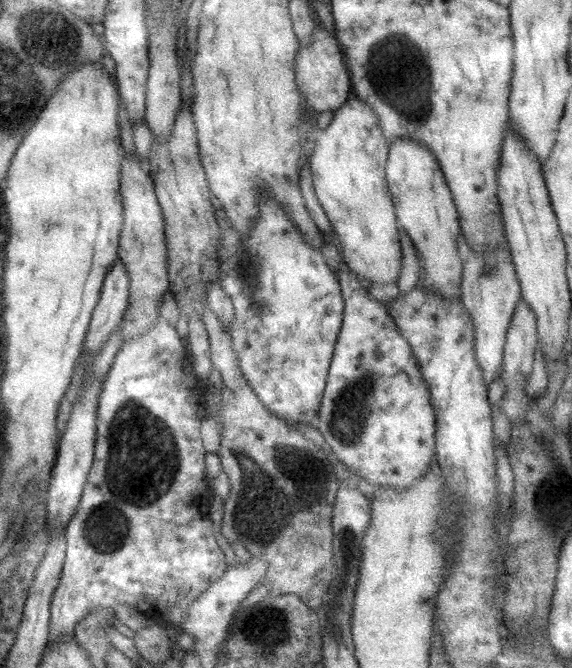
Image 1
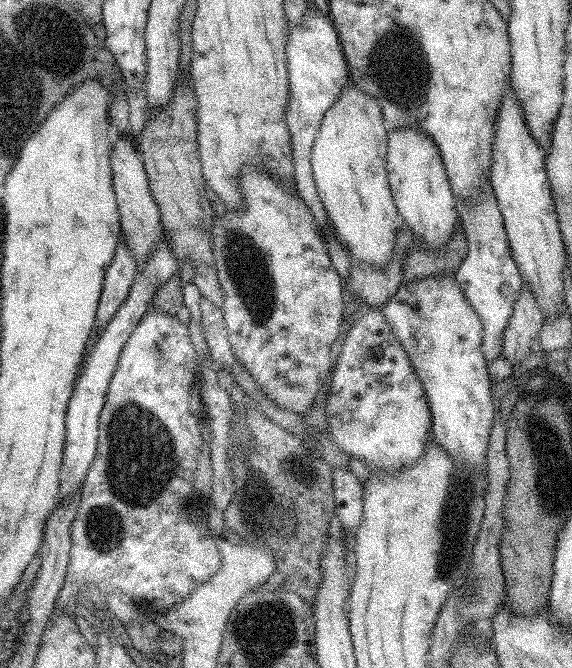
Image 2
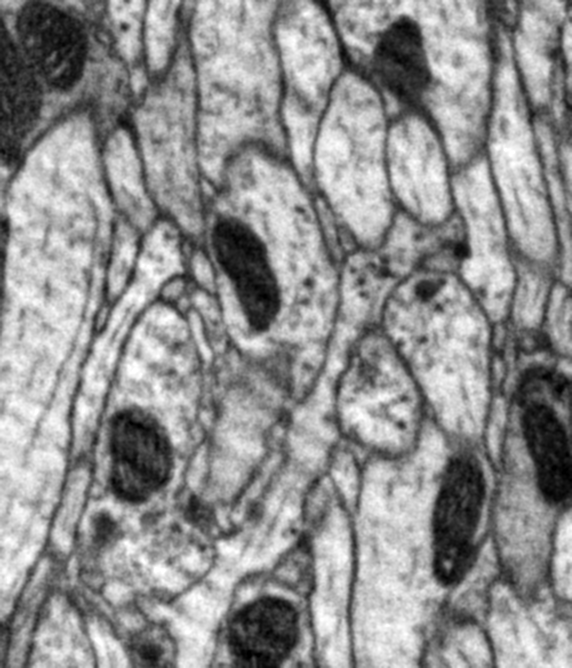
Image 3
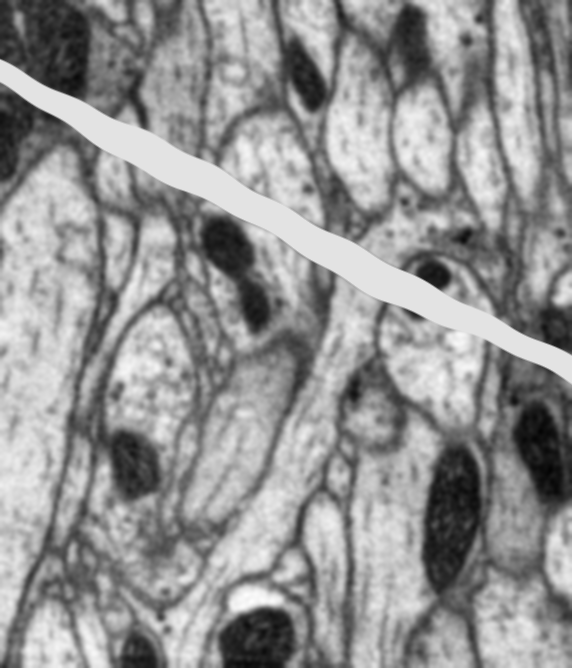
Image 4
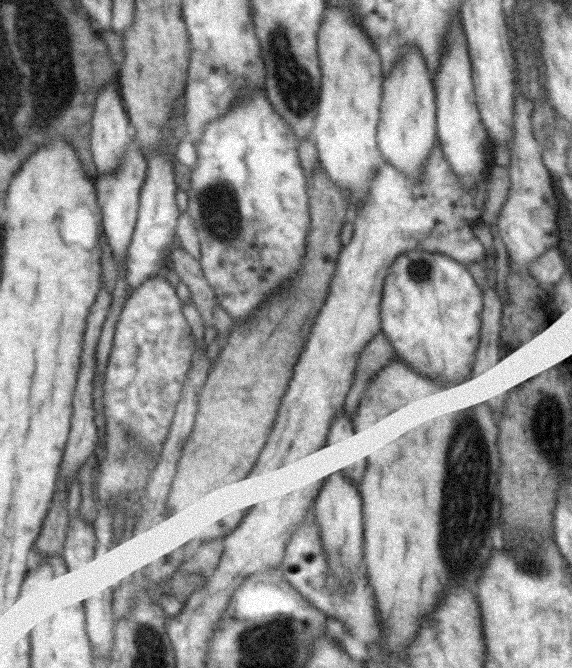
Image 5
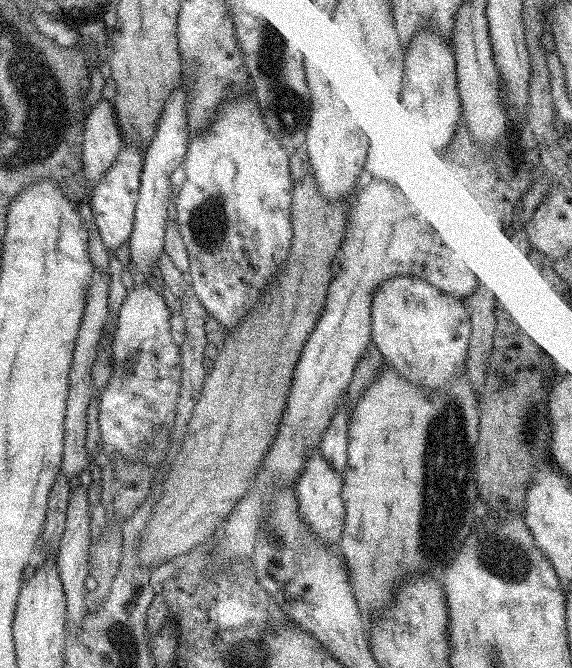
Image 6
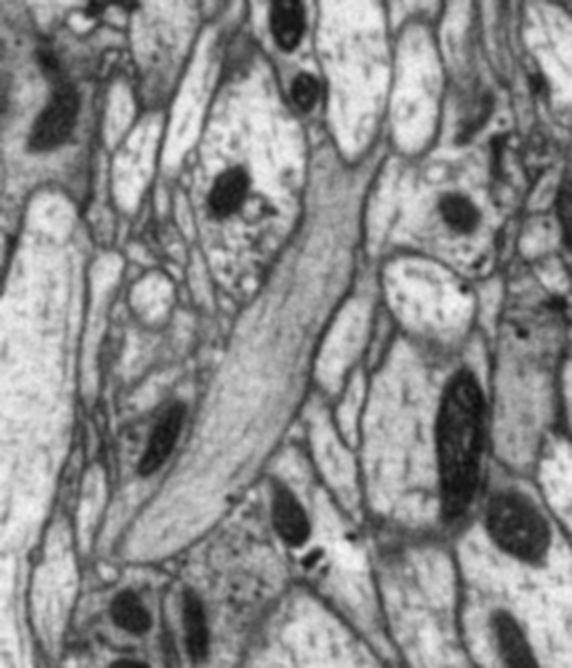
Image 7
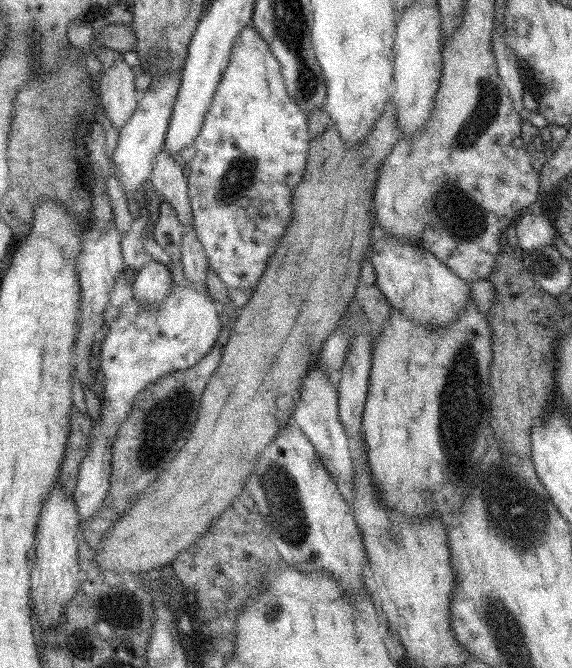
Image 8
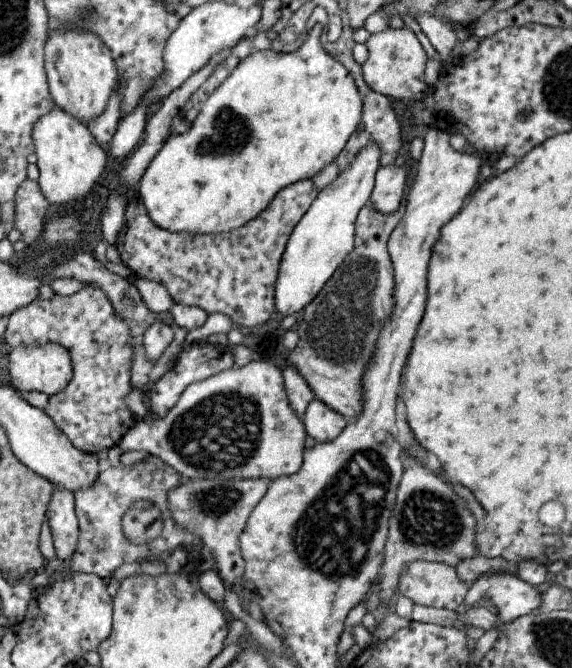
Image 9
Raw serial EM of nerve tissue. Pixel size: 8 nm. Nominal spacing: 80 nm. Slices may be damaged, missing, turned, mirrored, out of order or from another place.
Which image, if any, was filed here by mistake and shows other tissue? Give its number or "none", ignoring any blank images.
9

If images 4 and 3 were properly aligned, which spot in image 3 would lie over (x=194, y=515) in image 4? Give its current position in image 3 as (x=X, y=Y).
(x=199, y=505)

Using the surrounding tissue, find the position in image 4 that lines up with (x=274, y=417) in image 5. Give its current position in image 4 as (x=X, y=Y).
(x=273, y=438)

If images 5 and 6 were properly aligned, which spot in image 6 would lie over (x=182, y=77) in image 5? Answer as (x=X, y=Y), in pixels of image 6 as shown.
(x=173, y=105)

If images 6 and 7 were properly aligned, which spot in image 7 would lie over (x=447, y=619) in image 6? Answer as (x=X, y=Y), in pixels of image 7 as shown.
(x=465, y=601)

